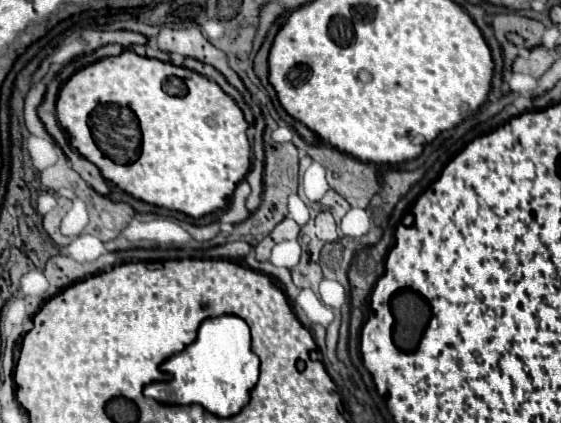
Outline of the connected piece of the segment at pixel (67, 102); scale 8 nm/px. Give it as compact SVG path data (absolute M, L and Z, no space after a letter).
M123 50L119 56L103 58L103 60L83 68L83 70L79 70L77 74L73 74L69 78L69 82L63 86L63 90L59 92L57 118L61 122L61 128L67 132L71 146L83 158L93 162L107 182L115 184L117 188L125 190L127 194L135 196L137 200L143 200L143 202L159 206L159 208L175 210L175 212L181 212L185 216L191 216L191 218L201 218L205 214L211 214L215 210L223 210L225 206L229 206L235 186L245 178L245 174L251 168L251 144L249 144L249 138L247 138L249 124L243 118L243 112L235 104L235 100L231 96L227 96L213 80L209 80L209 78L205 78L205 76L193 72L193 70L187 70L183 66L175 66L171 62L143 58L143 56L137 56L133 50Z

